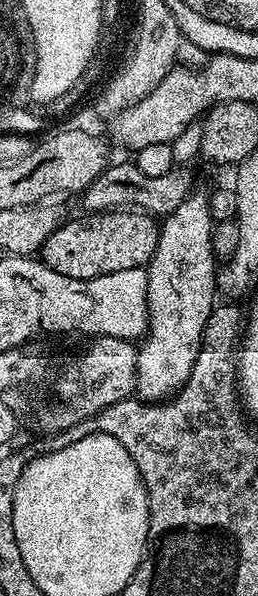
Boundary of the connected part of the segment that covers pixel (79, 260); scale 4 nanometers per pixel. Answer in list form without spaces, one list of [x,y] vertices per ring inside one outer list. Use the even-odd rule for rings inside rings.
[[[137,209],[82,213],[79,219],[67,218],[40,248],[40,258],[48,269],[73,279],[91,279],[120,269],[145,268],[156,253],[160,227],[155,216]]]

